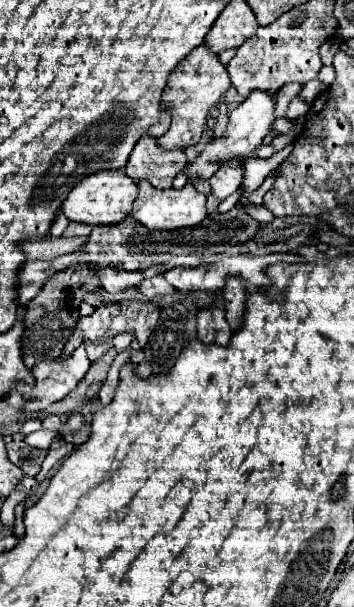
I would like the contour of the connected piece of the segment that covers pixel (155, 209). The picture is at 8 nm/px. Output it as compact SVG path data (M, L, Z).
M138 180L138 198L136 204L132 206L132 216L136 222L148 226L150 230L174 230L182 226L196 226L206 218L206 194L198 192L194 186L184 186L184 188L168 188L168 190L158 190L150 186L146 180Z

